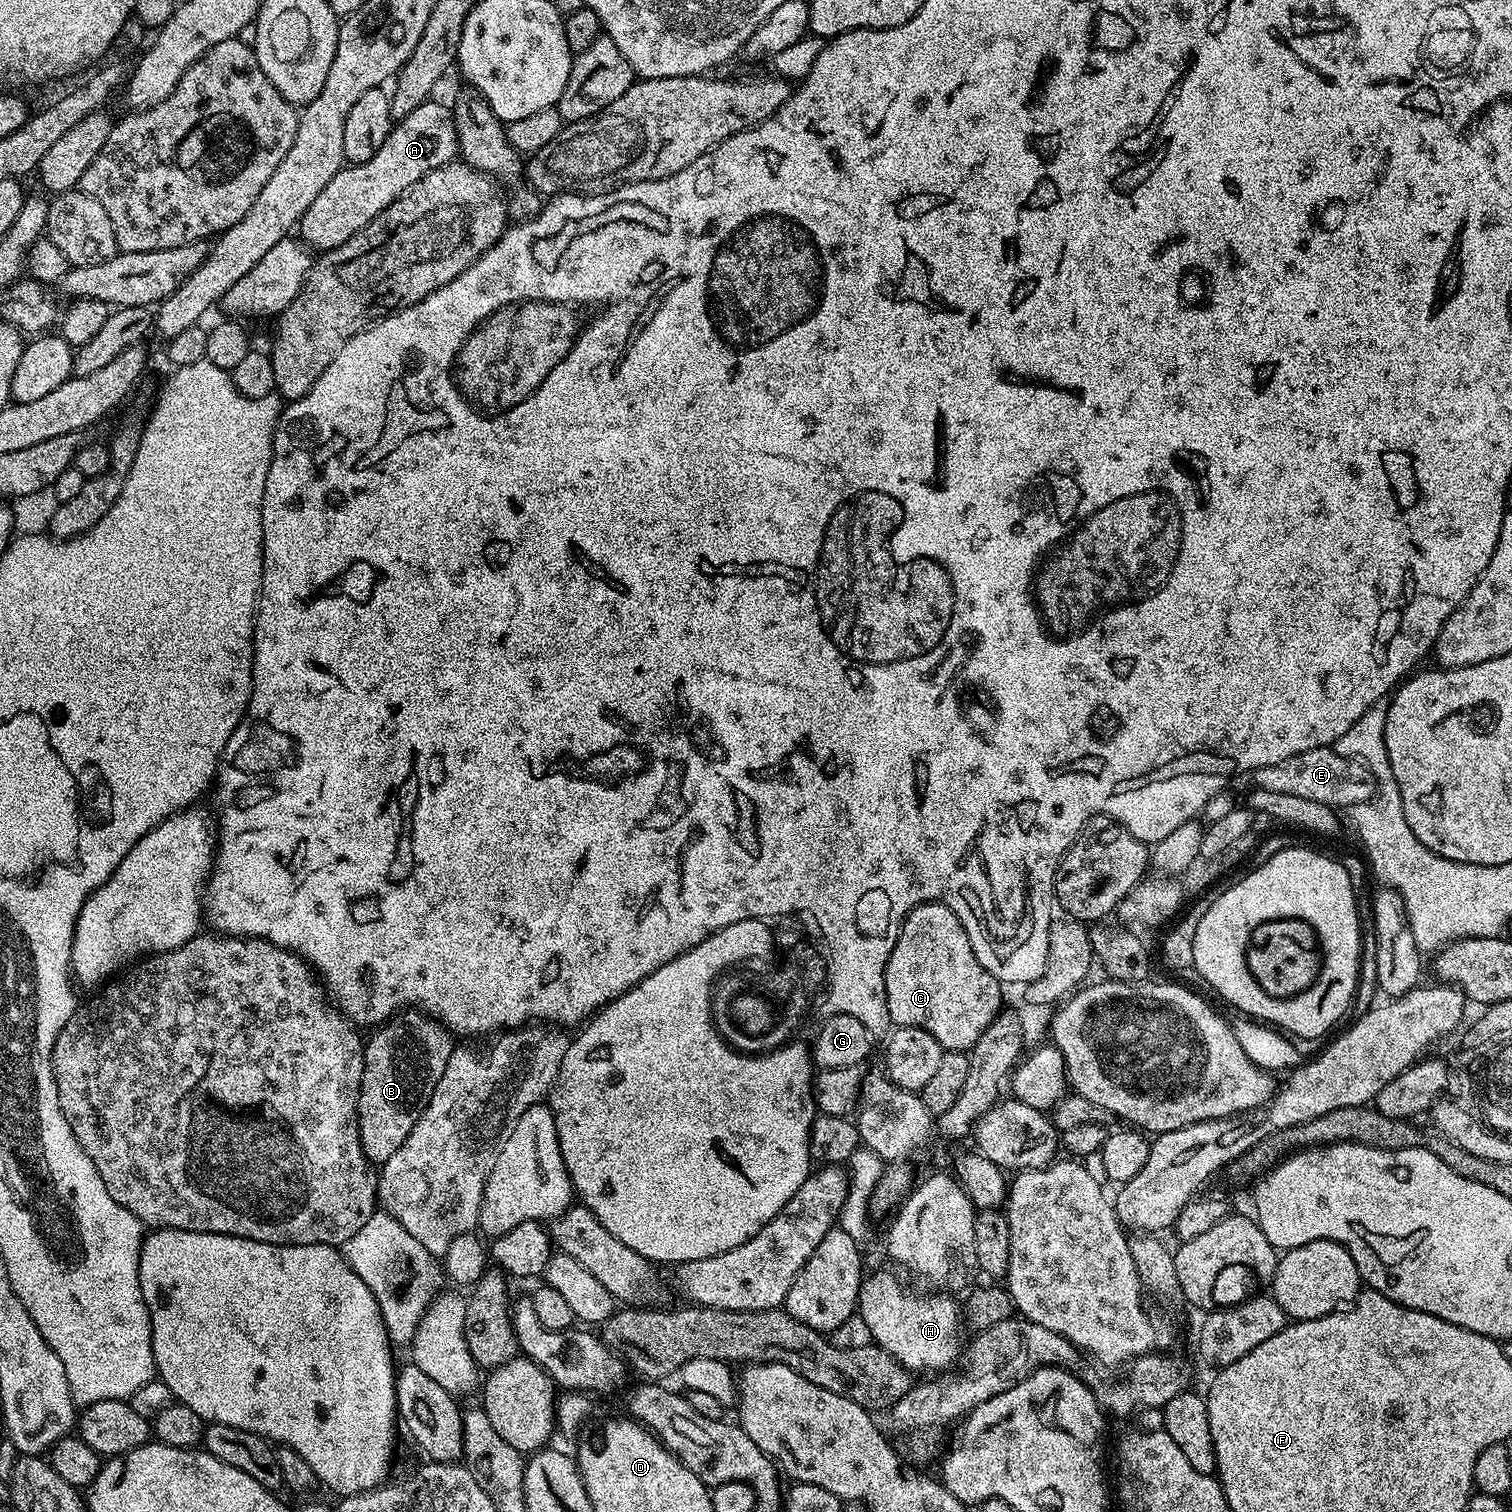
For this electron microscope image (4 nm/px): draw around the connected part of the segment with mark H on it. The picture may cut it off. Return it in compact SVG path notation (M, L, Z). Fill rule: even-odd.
M876 1272L871 1276L871 1274L865 1275L863 1277L862 1283L860 1285L860 1302L858 1305L858 1316L864 1319L864 1324L868 1327L868 1332L871 1339L874 1341L877 1348L880 1348L884 1352L888 1352L894 1357L900 1365L909 1370L917 1370L916 1368L944 1368L940 1370L948 1370L953 1367L952 1360L959 1361L962 1356L962 1340L960 1344L960 1324L962 1328L962 1308L959 1303L955 1304L951 1300L951 1295L948 1294L932 1294L936 1296L923 1296L920 1292L911 1292L898 1277L892 1272Z

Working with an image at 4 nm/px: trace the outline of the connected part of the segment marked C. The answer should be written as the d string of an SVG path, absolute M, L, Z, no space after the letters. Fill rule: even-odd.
M935 902L920 904L904 919L904 925L900 927L900 933L898 934L898 942L886 962L886 974L884 977L886 978L886 1006L888 1007L888 1013L893 1025L920 1027L922 1030L926 1030L928 1034L932 1034L941 1044L942 1048L949 1052L968 1052L971 1050L974 1042L978 1042L978 1038L982 1038L982 1034L991 1026L994 1018L1002 1010L1003 1004L1000 1003L1004 1000L1005 989L1002 987L1000 981L994 978L994 974L990 970L986 970L982 962L978 962L978 958L970 946L970 938L962 926L962 922L956 917L954 910L950 910L945 904Z

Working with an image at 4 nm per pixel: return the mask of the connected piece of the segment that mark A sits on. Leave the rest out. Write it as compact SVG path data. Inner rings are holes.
M429 98L410 114L393 123L382 146L364 164L348 164L341 168L310 202L298 225L298 236L309 249L326 253L342 246L362 226L366 226L379 212L386 210L403 192L410 190L430 170L457 159L460 147L456 133L456 118L451 107ZM320 248L320 249L316 249Z

